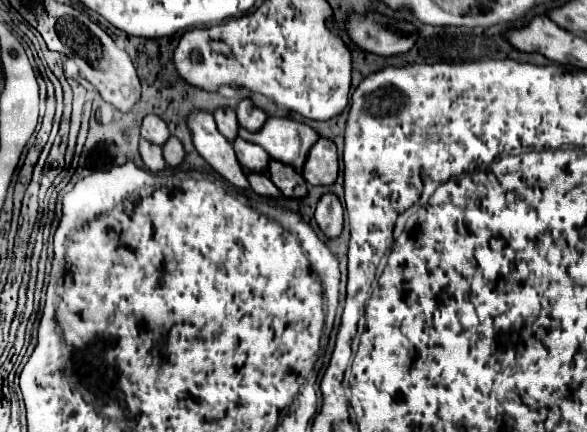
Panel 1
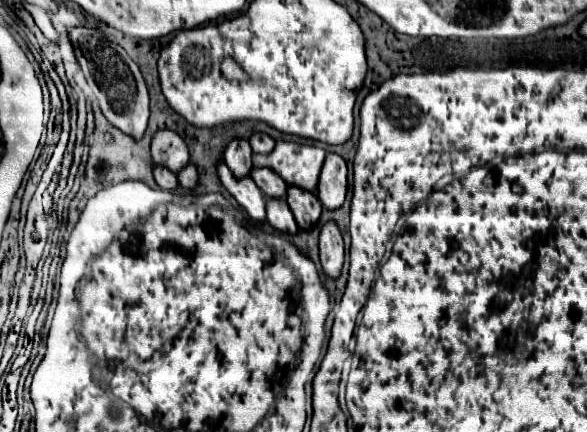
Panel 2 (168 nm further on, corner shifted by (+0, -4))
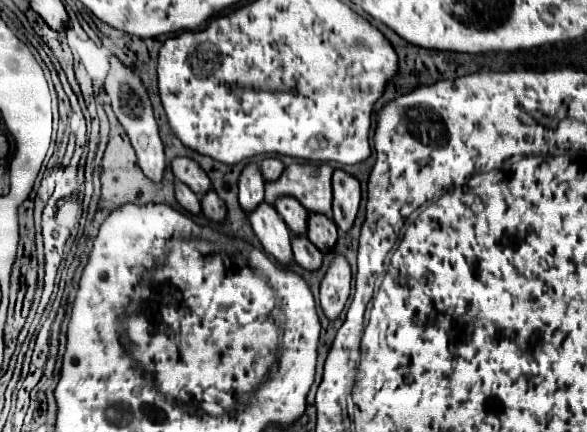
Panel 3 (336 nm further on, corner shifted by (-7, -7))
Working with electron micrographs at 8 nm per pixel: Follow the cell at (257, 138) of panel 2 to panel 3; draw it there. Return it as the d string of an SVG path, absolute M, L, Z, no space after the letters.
M265 158L263 164L261 164L261 172L263 172L263 178L265 180L275 180L279 178L279 174L283 172L283 162L279 158Z

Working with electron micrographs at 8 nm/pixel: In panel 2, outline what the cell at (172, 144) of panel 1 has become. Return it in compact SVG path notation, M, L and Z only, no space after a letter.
M190 163L188 167L184 167L184 171L178 173L178 181L184 189L194 189L198 185L198 171L196 167Z

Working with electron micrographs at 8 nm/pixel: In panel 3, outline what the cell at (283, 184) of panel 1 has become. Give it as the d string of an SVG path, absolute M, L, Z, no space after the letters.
M309 212L309 220L307 220L307 238L321 250L327 252L329 248L335 246L337 242L337 226L331 218L323 216L323 214L315 214Z

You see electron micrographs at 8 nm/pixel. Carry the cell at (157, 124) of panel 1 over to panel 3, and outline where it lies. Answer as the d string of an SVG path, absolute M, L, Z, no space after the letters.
M175 156L171 160L171 170L173 170L175 178L181 180L181 182L185 182L197 196L205 194L211 188L209 176L203 172L203 168L193 158Z

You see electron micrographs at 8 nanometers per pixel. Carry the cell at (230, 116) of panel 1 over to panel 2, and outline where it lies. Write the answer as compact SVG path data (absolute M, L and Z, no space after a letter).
M232 141L224 151L224 163L230 167L236 179L250 177L252 173L252 149L248 141Z

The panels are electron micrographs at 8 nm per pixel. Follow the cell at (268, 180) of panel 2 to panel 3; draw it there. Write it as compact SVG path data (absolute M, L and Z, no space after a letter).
M279 196L275 200L275 210L281 214L281 218L293 230L293 234L305 234L305 230L307 230L307 210L301 206L301 202L297 198Z

